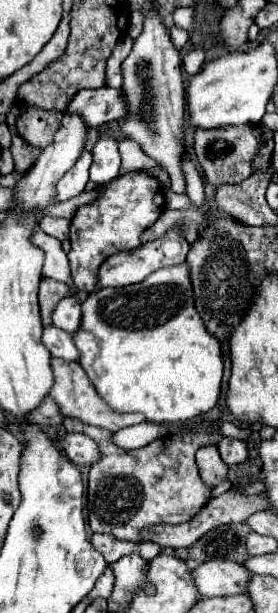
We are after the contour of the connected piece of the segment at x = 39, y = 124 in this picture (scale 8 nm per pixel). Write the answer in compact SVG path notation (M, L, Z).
M27 107L17 119L17 133L33 147L45 149L59 129L57 111L43 111L39 107Z

